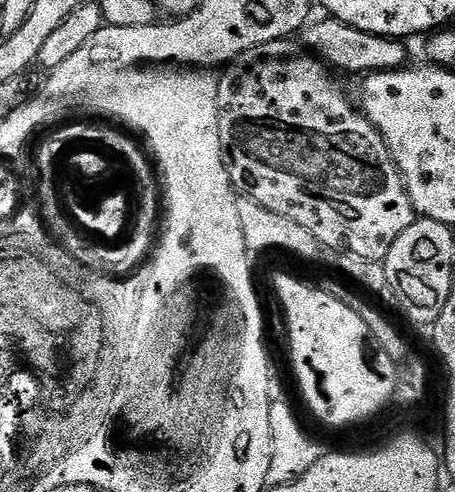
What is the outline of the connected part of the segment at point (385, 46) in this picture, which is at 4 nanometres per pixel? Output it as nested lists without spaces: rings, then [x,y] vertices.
[[[321,16],[321,19],[310,21],[300,31],[299,41],[306,50],[317,55],[326,66],[334,71],[346,70],[349,74],[368,76],[381,70],[400,70],[406,65],[404,41],[395,38],[384,38],[351,28],[332,16]]]

